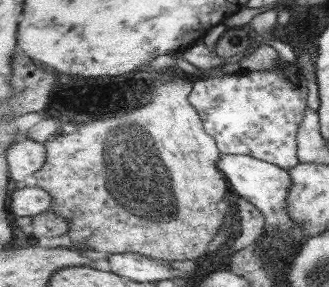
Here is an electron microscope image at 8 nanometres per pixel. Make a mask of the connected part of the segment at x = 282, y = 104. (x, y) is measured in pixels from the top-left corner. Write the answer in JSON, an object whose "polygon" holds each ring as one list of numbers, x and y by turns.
{"polygon":[[278,66,274,71,239,71,221,77,202,78,191,85,187,101,200,117,205,133,215,140,222,154,248,155,288,170,298,164,295,134,306,108,306,95,303,98,299,97,295,82,296,73,299,73,297,67,285,69,285,67]]}

